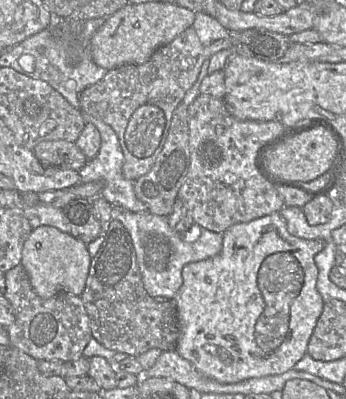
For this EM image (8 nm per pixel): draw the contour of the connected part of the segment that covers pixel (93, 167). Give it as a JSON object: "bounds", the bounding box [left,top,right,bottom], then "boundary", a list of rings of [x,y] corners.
{"bounds":[78,112,147,213],"boundary":[[[82,112],[85,123],[92,123],[99,131],[101,137],[98,154],[78,171],[80,183],[98,181],[103,183],[101,196],[109,202],[112,207],[125,209],[131,212],[146,213],[147,206],[137,199],[134,192],[134,182],[124,178],[122,167],[124,156],[119,144],[118,137],[114,130],[103,121]]]}

